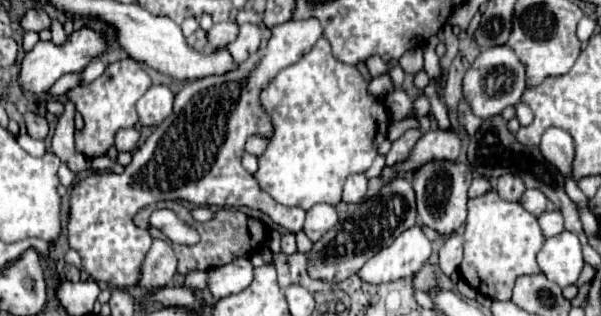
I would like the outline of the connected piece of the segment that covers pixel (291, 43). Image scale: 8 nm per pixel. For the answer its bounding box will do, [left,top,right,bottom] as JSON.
[67,18,323,290]

